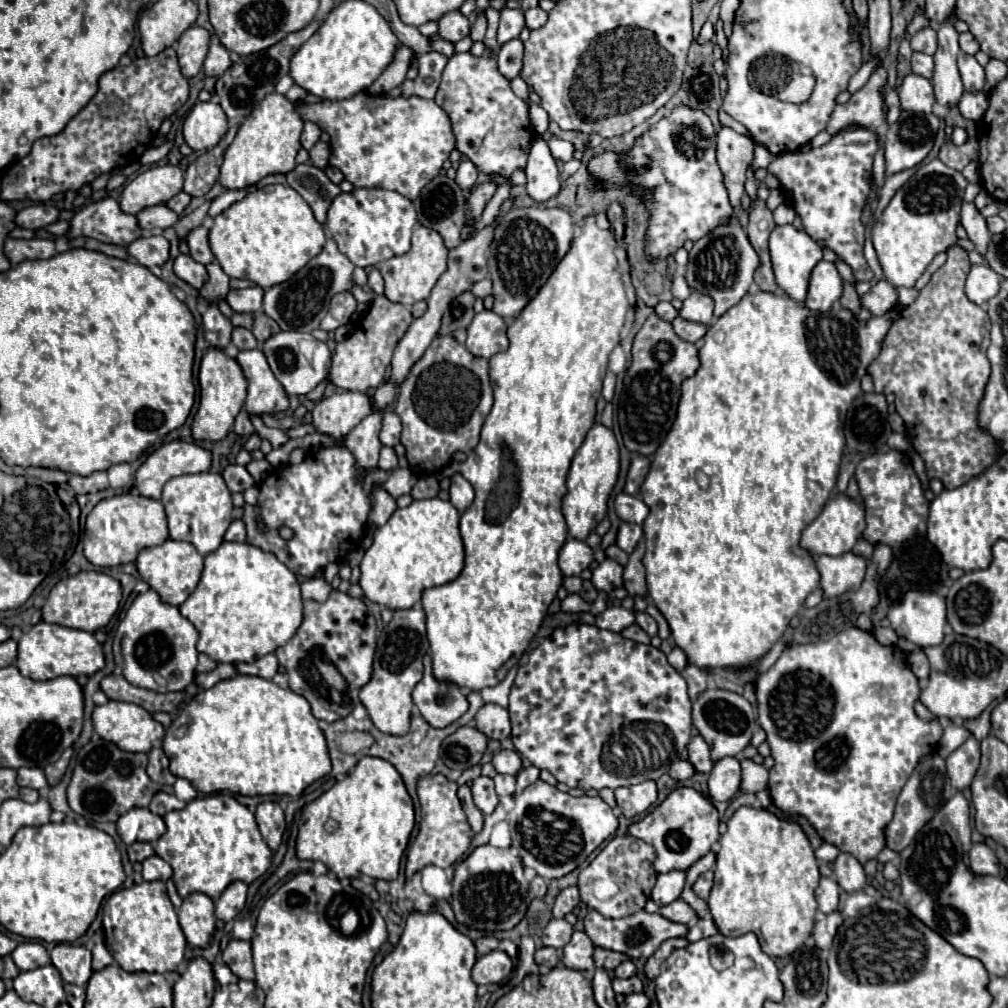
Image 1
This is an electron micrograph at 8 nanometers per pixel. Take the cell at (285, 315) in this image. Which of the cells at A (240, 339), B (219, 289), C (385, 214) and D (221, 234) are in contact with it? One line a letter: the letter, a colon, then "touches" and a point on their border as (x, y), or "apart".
A: apart
B: apart
C: touches (341, 251)
D: touches (300, 269)

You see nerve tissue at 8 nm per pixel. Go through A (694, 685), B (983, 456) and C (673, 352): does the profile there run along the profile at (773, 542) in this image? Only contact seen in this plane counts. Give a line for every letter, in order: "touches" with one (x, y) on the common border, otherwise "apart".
A: touches (698, 666)
B: touches (879, 348)
C: touches (678, 400)

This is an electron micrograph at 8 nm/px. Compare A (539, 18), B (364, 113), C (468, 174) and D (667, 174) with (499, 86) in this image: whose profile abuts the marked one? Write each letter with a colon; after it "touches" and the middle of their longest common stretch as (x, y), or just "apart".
A: apart
B: touches (449, 119)
C: touches (472, 162)
D: apart

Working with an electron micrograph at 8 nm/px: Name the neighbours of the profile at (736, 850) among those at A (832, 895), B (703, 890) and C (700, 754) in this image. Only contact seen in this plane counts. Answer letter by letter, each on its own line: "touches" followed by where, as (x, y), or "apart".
A: touches (814, 896)
B: touches (712, 886)
C: apart

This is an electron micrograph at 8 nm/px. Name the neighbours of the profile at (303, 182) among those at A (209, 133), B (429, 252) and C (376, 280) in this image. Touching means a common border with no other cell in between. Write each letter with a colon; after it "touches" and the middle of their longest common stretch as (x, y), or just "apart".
A: apart
B: apart
C: apart

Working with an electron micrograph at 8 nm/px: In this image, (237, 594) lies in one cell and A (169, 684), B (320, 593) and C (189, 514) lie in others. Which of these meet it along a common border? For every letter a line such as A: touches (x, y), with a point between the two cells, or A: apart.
A: touches (193, 625)
B: touches (300, 590)
C: touches (214, 549)

